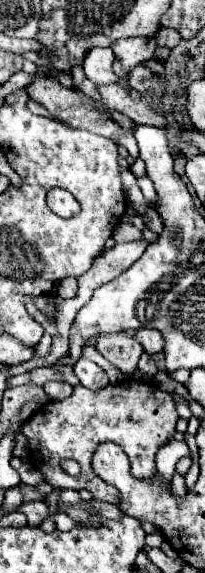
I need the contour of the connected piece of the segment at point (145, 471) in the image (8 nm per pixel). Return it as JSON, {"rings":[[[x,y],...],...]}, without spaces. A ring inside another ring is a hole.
{"rings":[[[125,379],[119,385],[109,385],[97,393],[77,385],[73,393],[63,401],[45,403],[21,429],[29,443],[31,463],[43,473],[45,481],[55,489],[87,489],[93,499],[119,505],[119,491],[99,479],[91,469],[91,459],[103,441],[117,443],[131,459],[131,473],[137,479],[153,479],[155,471],[155,455],[167,441],[171,441],[175,433],[175,423],[179,415],[167,391],[161,391],[153,381]],[[75,459],[81,465],[79,477],[69,477],[61,461]]]}

